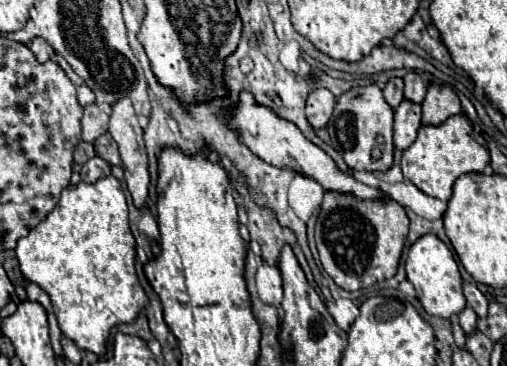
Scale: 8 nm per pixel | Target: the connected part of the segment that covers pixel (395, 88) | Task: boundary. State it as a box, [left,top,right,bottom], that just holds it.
[383,77,403,109]

